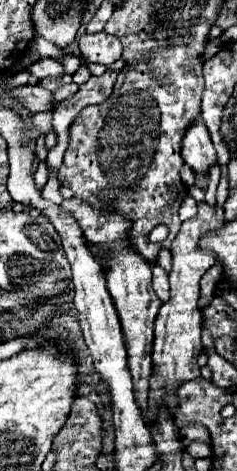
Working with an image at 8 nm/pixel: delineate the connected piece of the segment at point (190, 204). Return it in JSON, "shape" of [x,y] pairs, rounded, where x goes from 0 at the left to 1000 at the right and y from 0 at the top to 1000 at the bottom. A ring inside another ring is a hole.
{"shape":[[[781,418],[781,427],[764,431],[764,444],[755,444],[764,469],[789,469],[789,465],[823,461],[823,452],[831,452],[831,427],[814,418]]]}

